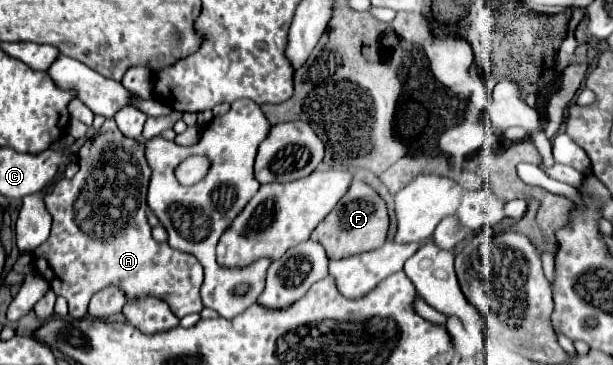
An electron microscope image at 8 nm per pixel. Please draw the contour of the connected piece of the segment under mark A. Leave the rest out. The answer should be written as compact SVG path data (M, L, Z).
M108 119L98 135L78 151L78 167L80 169L72 179L60 179L54 189L44 195L44 205L52 215L52 233L40 247L30 253L36 273L52 285L56 297L64 297L68 301L70 317L84 317L90 297L108 285L120 285L130 299L144 295L160 297L168 303L178 319L188 313L200 313L200 263L194 255L170 249L168 243L154 241L152 229L148 225L146 191L152 169L146 163L144 143L122 135L116 123Z

